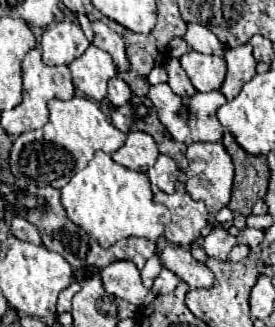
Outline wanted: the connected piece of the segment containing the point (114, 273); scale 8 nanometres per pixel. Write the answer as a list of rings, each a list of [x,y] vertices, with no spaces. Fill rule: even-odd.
[[[113,262],[101,270],[101,280],[107,294],[123,298],[137,308],[145,308],[155,300],[155,294],[147,290],[141,282],[139,268],[133,262]]]

